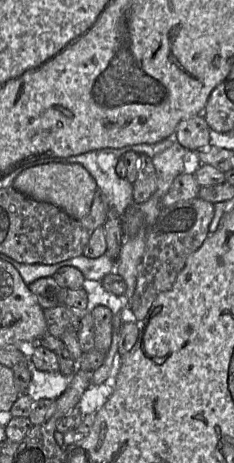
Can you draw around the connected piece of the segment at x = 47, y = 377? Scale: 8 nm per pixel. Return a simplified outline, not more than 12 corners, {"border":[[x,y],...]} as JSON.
{"border":[[28,361],[31,381],[26,393],[34,402],[57,400],[71,376],[44,372]]}

